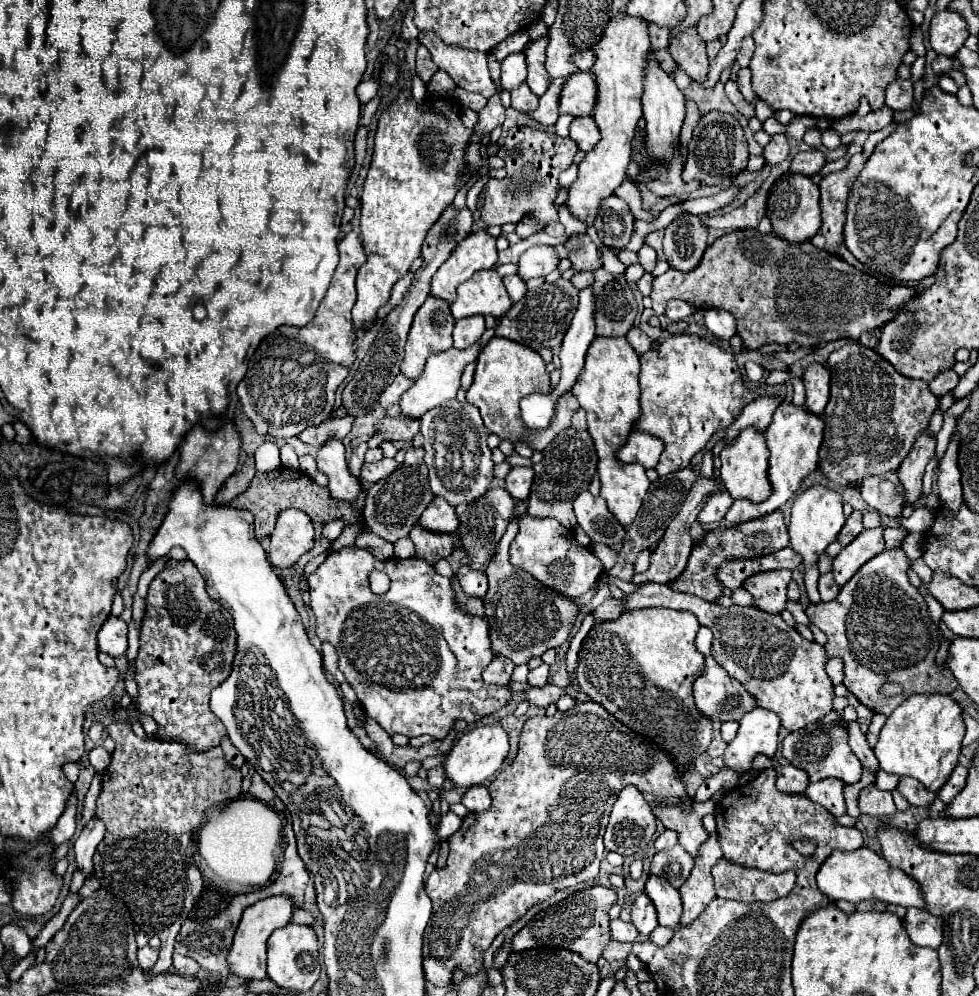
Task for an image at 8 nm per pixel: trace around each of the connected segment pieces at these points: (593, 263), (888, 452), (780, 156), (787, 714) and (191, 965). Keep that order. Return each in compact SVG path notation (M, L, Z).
M572 235L564 247L568 249L568 259L574 271L592 271L600 267L598 249L588 235Z
M856 341L846 343L838 351L834 351L826 367L832 373L832 395L824 411L824 443L820 447L820 469L838 485L860 485L866 475L884 475L888 471L898 469L898 465L908 455L910 447L916 441L916 435L928 427L930 415L938 407L938 399L930 393L926 381L908 379L900 375L892 363L888 363L880 353L868 349Z
M782 133L772 135L770 143L764 147L764 159L770 165L776 165L776 163L784 161L786 155L788 155L788 139L786 139L786 135L782 135Z
M646 583L634 595L624 599L624 609L644 607L666 607L686 609L696 615L698 623L714 633L712 657L728 671L730 677L738 679L750 695L758 699L758 705L774 711L788 731L798 731L808 723L828 715L832 711L834 687L824 671L826 653L816 641L806 641L798 631L782 621L780 615L760 611L758 607L720 607L700 597L672 591L662 583Z
M174 953L174 967L178 969L178 973L186 975L186 977L196 977L200 965L194 961L194 959L188 959L188 957L182 957L178 953Z

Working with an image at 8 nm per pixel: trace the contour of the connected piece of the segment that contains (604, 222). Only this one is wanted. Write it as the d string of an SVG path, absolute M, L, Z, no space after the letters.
M610 195L600 205L600 211L596 213L594 223L598 237L604 245L622 249L632 237L634 229L634 215L628 209L628 203L616 195Z

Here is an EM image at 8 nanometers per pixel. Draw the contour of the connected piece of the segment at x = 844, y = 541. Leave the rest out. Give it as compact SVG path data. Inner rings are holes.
M852 513L846 521L846 525L842 527L842 531L838 533L836 541L828 545L828 549L824 551L828 557L836 557L848 543L852 543L860 533L864 531L864 525L862 525L862 513Z

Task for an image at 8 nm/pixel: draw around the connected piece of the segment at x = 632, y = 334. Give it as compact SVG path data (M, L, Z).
M632 327L632 331L628 331L628 343L636 349L636 353L638 355L642 355L642 353L646 353L648 349L650 349L650 345L652 345L652 339L650 337L646 337L638 327Z

